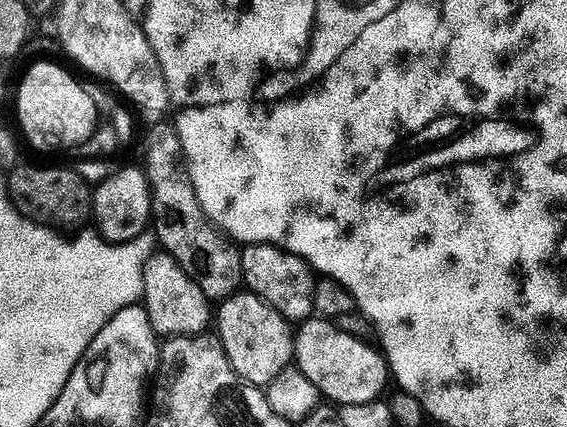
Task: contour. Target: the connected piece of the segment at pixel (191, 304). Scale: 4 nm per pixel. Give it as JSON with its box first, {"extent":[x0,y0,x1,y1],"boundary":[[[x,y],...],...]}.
{"extent":[142,250,214,337],"boundary":[[[157,250],[150,258],[146,258],[146,266],[142,270],[142,286],[144,295],[142,303],[150,318],[150,326],[157,337],[198,336],[209,327],[214,316],[214,308],[206,294],[202,294],[202,286],[182,270],[182,266],[170,253]]]}

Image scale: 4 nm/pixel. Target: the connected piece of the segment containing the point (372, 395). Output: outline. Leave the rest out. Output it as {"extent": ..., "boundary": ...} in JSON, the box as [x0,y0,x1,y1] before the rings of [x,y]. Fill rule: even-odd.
{"extent":[294,318,390,406],"boundary":[[[328,318],[299,321],[294,332],[294,364],[318,386],[321,397],[336,406],[375,400],[390,384],[388,361],[383,355],[369,341],[346,334]]]}

